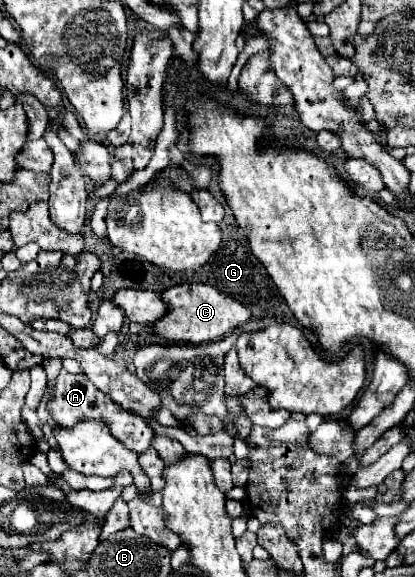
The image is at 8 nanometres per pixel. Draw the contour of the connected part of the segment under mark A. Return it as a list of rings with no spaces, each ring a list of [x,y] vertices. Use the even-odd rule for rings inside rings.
[[[61,369],[61,373],[55,379],[55,385],[51,389],[53,399],[49,401],[47,409],[51,413],[51,421],[57,427],[73,427],[83,419],[99,419],[103,421],[111,435],[121,441],[127,449],[135,451],[135,453],[143,453],[151,447],[151,437],[153,437],[153,429],[147,425],[147,421],[131,411],[125,411],[119,403],[115,403],[109,395],[105,395],[103,391],[99,391],[85,375],[71,375],[65,369]]]

